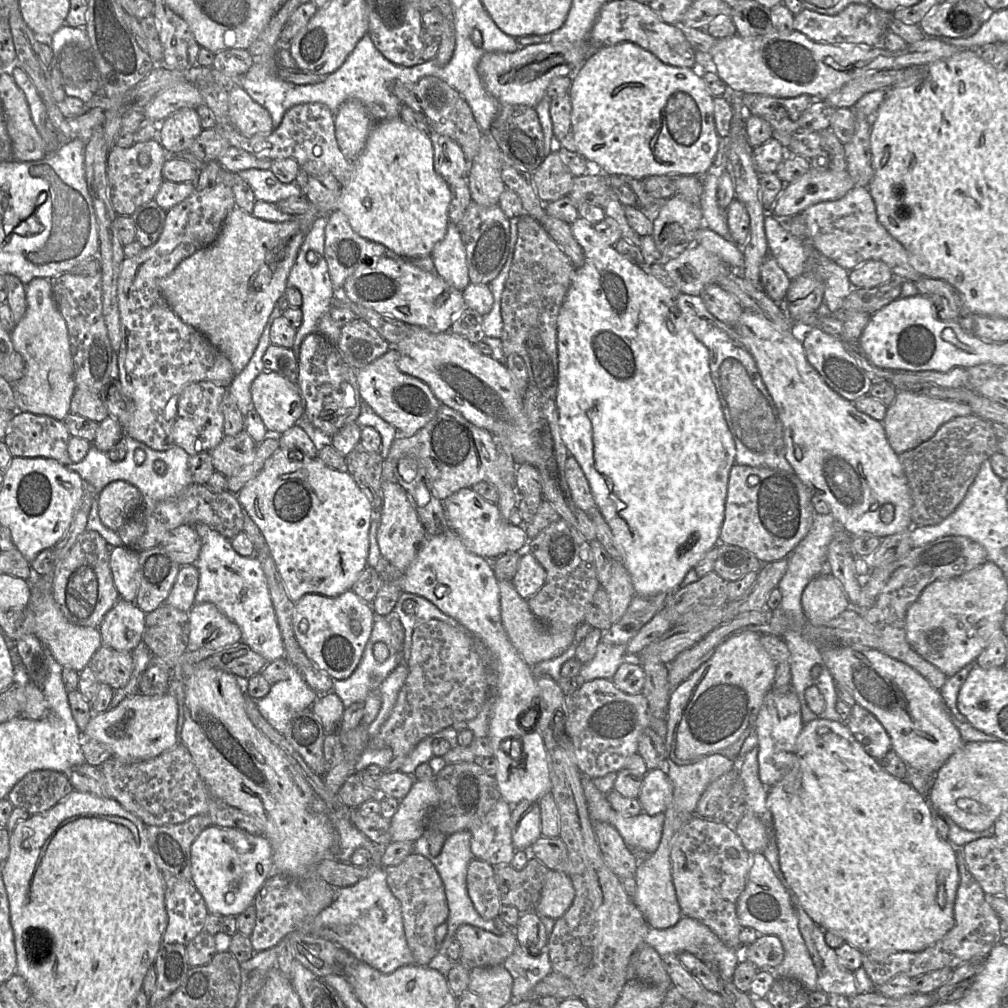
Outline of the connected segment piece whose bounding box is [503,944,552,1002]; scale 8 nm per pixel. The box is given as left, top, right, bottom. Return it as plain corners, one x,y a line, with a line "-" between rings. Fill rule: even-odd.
518,944
503,966
513,979
512,1002
528,1000
534,986
552,971
547,945
538,956
531,956

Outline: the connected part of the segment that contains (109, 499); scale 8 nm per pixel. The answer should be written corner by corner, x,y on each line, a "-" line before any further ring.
114,481
98,496
99,517
107,528
118,532
144,502
144,496
136,486

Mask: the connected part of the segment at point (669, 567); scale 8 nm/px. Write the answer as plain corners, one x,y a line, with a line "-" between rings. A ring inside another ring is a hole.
578,217
573,223
570,224
570,226
573,237
584,251
585,262
582,267
575,269
573,273
573,280
571,286
567,292
566,298
561,307
557,320
558,387
555,397
555,404
558,412
558,422
560,427
561,438
569,452
569,455
573,456
581,467
588,481
596,506
612,531
616,547
618,548
621,554
621,563
624,565
632,579
636,595
653,596
660,593
672,593
680,587
688,571
694,569
694,567
705,556
705,554
720,542
719,535
725,515
725,503
728,490
729,474
731,468
734,466
734,464
736,464
735,442
725,420
723,408
718,398
716,387
711,378
709,351
700,341
696,339
696,337
690,331
687,322
683,317
683,314
677,307
677,304
675,302
676,298
673,298
669,290
664,287
658,280
656,280
651,274
649,274
646,271
646,268
641,268
637,266
628,258
619,254
615,250
615,248
609,245
606,239
603,238
594,229
593,225
591,225
585,219
583,219
582,217
-
610,494
612,496
618,497
622,502
626,504
626,507
623,510
618,510
615,502
610,499

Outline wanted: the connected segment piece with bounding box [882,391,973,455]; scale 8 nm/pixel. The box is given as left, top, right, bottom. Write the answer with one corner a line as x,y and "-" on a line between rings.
898,391
882,423
890,446
897,455
900,455
932,438
946,422
955,417
970,415
973,415
972,410
965,403
919,395
909,391

